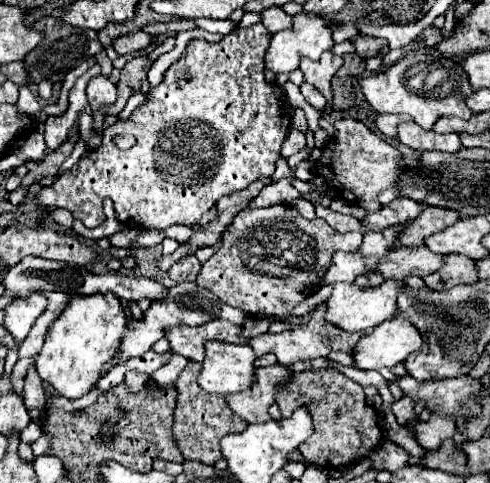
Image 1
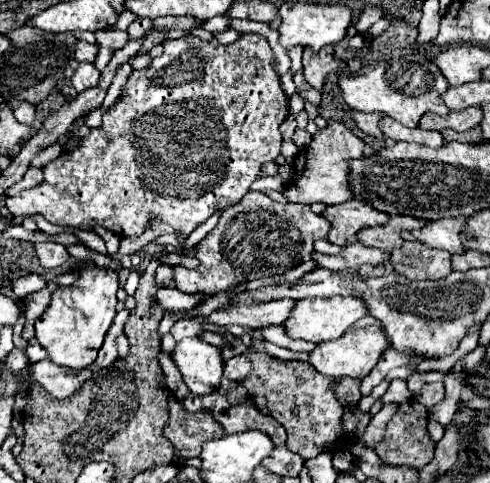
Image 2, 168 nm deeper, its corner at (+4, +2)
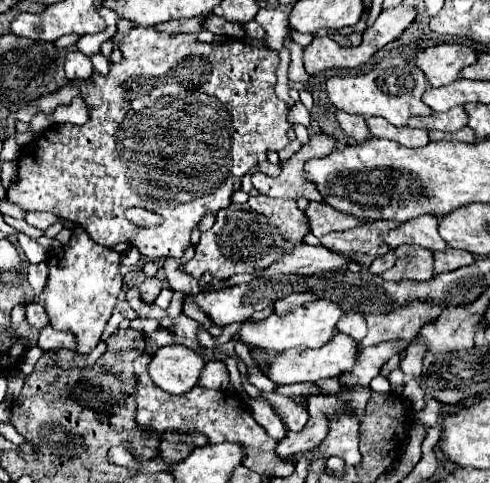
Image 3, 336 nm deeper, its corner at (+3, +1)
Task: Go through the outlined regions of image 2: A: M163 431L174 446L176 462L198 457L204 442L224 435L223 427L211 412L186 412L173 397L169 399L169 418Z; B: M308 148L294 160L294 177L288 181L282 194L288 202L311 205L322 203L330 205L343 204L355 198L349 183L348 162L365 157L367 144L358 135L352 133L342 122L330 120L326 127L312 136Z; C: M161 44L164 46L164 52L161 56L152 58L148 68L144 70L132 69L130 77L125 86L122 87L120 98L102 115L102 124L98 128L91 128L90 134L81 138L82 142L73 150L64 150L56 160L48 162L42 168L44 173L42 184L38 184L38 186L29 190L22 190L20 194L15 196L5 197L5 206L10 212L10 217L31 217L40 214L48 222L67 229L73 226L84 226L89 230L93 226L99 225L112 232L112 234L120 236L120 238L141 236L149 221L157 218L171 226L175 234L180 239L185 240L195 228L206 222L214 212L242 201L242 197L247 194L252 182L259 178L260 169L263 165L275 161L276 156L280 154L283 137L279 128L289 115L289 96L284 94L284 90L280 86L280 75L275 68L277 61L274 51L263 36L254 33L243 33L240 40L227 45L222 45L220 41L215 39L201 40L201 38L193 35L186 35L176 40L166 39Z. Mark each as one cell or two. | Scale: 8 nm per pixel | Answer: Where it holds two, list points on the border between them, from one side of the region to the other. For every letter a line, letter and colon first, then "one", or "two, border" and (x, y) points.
A: one
B: one
C: one

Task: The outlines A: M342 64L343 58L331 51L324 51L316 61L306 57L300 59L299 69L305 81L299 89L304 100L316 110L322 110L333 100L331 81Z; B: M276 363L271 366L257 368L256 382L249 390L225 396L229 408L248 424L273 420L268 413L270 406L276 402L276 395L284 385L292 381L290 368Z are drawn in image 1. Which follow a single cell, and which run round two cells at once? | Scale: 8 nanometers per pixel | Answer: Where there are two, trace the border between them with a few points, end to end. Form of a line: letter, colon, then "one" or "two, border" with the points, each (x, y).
A: two, border (305, 81), (310, 83), (327, 101)
B: one

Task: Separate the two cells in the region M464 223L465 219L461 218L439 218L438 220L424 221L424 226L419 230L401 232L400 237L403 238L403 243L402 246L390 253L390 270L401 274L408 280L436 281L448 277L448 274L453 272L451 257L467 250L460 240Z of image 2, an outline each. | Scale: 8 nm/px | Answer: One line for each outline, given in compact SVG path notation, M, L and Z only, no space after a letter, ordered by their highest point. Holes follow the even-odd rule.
M452 217L424 221L422 228L403 231L400 237L403 241L421 242L429 248L445 250L452 255L462 254L467 250L460 240L464 223L465 219Z
M403 241L390 253L390 270L408 280L440 280L453 272L451 257L445 250L429 248L421 242Z

